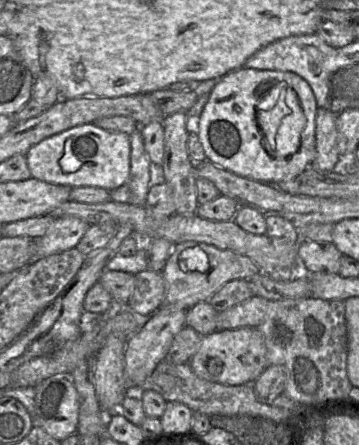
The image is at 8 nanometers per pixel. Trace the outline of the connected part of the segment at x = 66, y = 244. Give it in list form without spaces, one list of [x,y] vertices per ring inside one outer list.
[[[57,217],[43,236],[34,238],[27,266],[47,256],[76,248],[89,226],[77,217]]]

